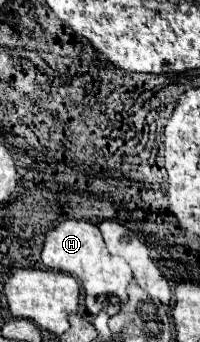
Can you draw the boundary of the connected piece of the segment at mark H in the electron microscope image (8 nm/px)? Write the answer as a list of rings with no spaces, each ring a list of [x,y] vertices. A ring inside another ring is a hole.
[[[64,221],[52,229],[44,241],[42,263],[50,269],[58,269],[76,277],[86,291],[86,309],[90,315],[98,315],[104,309],[108,315],[120,313],[120,307],[128,303],[128,285],[132,283],[132,269],[120,257],[108,253],[100,229],[90,221]]]

